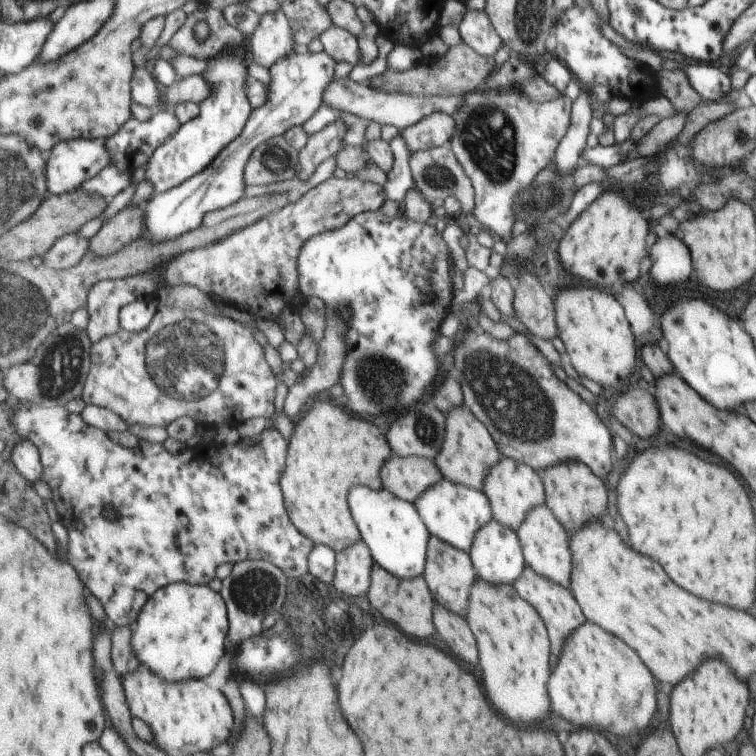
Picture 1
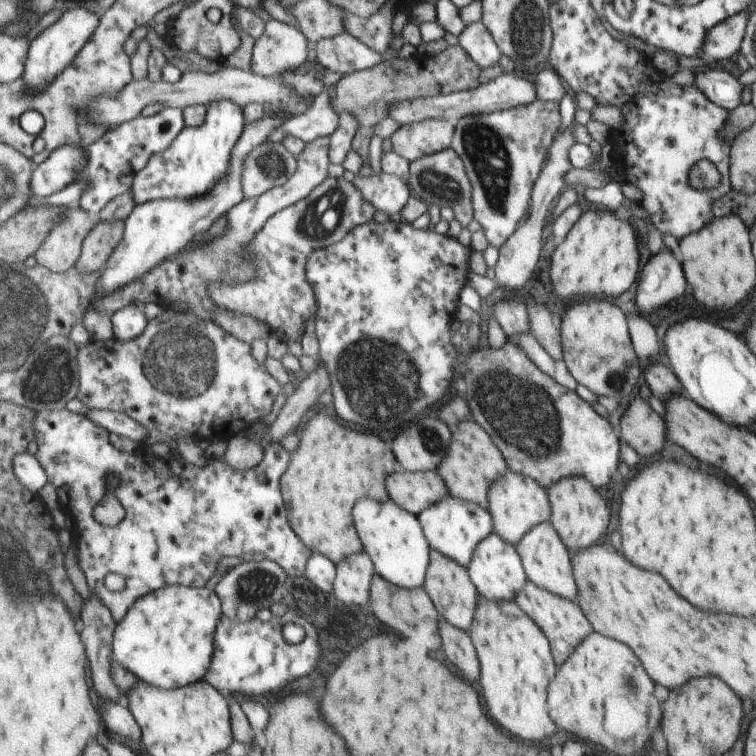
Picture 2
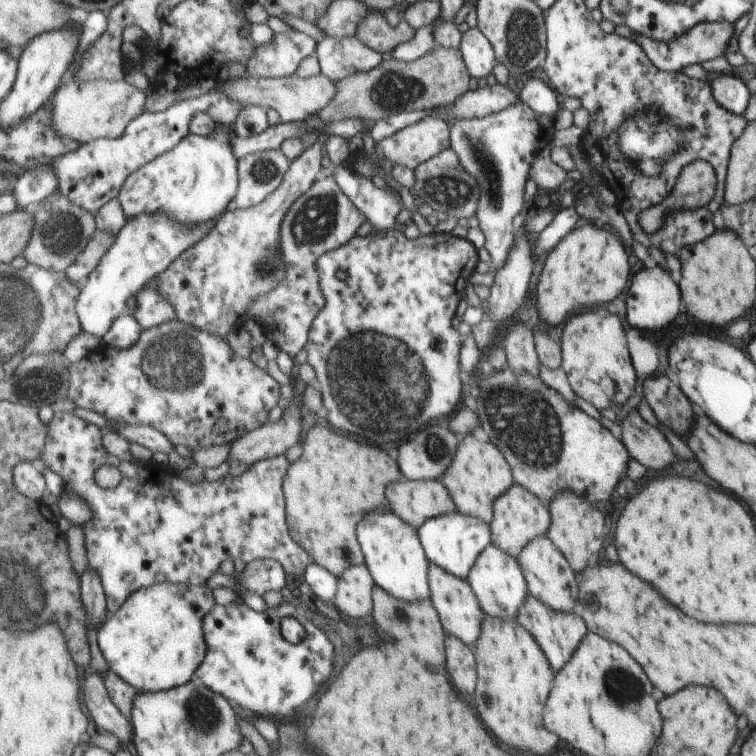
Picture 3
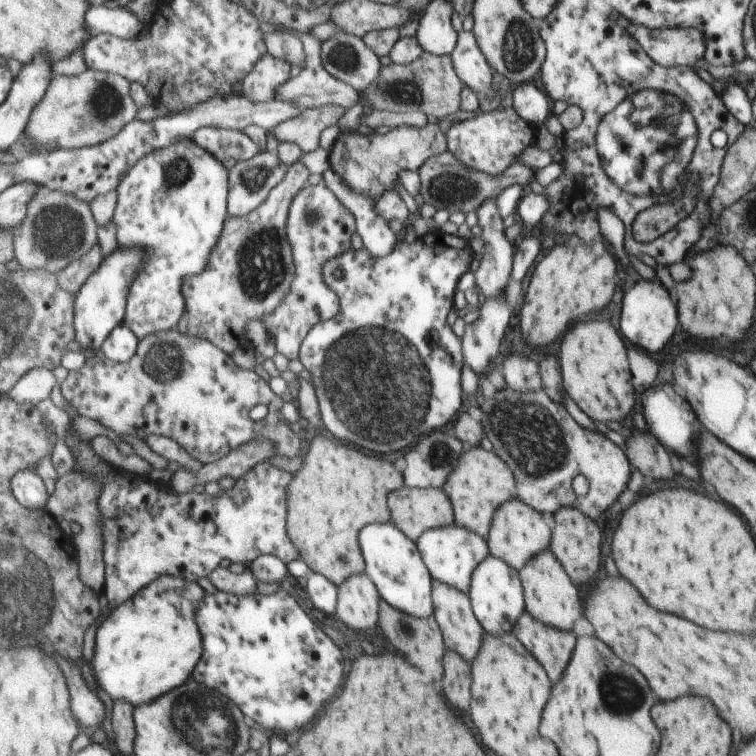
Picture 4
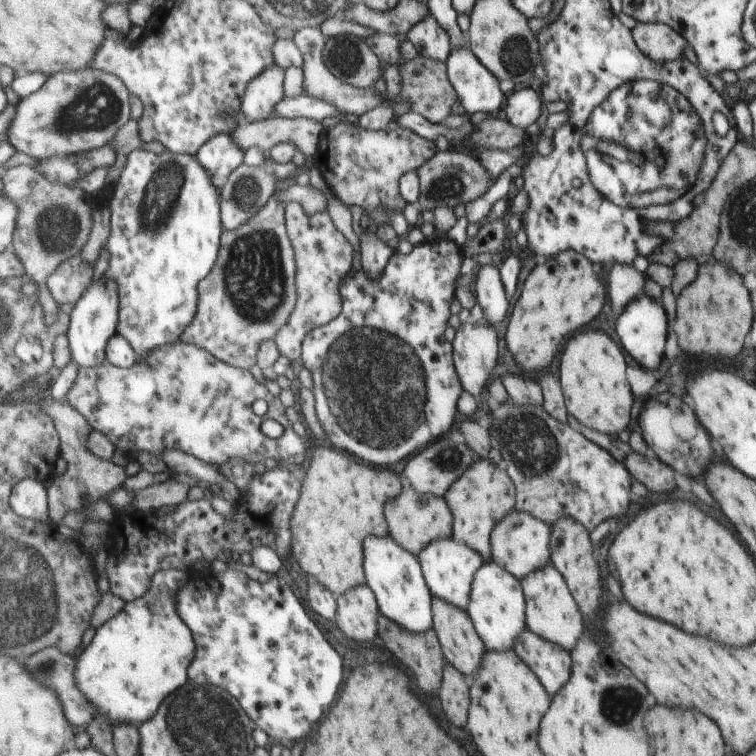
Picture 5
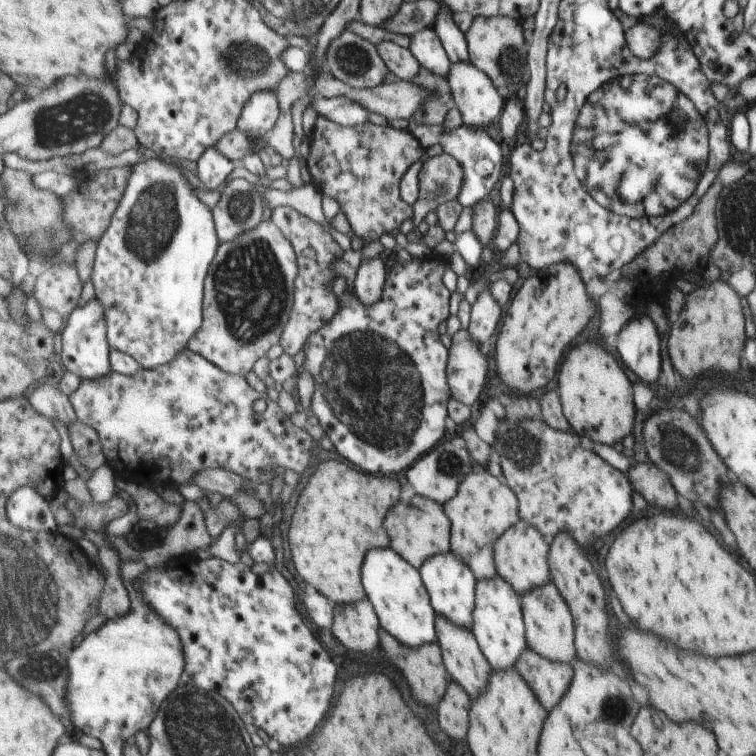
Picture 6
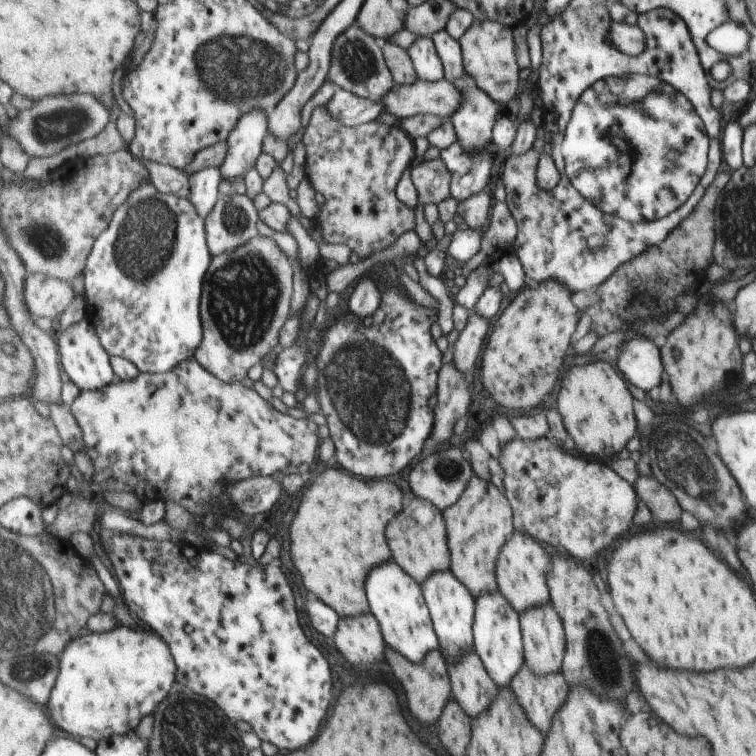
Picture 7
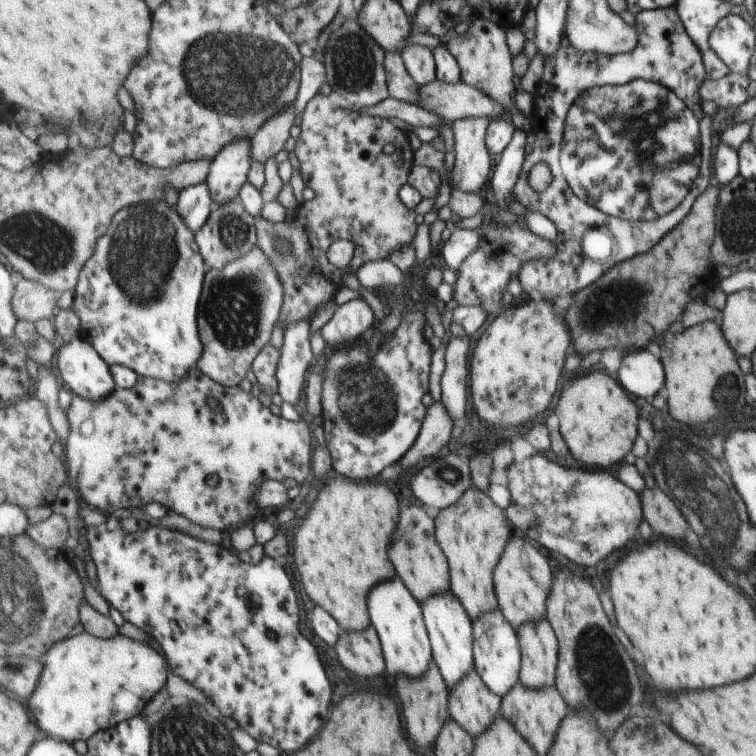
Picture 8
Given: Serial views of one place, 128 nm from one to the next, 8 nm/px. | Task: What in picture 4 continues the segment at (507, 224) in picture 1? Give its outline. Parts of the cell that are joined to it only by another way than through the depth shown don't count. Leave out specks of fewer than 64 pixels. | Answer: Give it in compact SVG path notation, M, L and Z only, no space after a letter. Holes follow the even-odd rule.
M503 105L467 119L453 123L446 132L448 151L461 162L465 168L483 172L489 176L505 172L514 162L519 161L519 154L531 146L533 132L525 124L513 106ZM497 196L485 200L476 208L477 225L481 228L483 242L481 260L474 272L474 284L479 289L481 299L495 298L507 288L511 272L511 244L503 236L503 218L499 215L495 200Z

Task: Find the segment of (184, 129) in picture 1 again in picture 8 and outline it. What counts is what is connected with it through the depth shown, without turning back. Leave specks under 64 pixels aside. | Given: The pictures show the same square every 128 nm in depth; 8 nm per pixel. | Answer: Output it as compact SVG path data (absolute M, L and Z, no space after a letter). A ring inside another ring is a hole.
M166 198L156 201L153 204L144 203L134 205L121 210L113 220L108 232L98 240L96 254L84 267L80 282L78 283L72 303L72 312L81 318L81 334L87 342L91 342L96 347L97 352L105 358L109 366L123 365L133 368L139 376L147 378L159 378L165 382L181 382L189 376L189 370L197 368L201 356L204 354L204 342L200 332L200 300L203 295L204 281L207 274L207 267L200 254L199 246L196 242L196 234L189 229L181 216L176 212L175 207L171 207Z

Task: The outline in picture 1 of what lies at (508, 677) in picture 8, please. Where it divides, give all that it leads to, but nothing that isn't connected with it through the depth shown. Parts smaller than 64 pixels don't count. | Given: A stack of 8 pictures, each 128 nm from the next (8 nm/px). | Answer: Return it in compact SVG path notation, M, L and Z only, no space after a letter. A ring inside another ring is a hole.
M493 518L487 524L483 524L475 536L471 538L471 546L468 552L472 560L472 566L476 571L476 578L481 578L487 584L513 584L521 570L527 565L524 562L523 554L519 546L519 540L516 532L507 526L501 526Z

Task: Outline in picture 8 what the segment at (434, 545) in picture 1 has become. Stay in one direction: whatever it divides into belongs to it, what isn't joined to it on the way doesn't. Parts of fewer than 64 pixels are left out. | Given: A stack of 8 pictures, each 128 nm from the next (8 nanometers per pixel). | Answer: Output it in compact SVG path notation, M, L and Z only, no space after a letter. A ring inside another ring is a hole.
M474 670L449 690L449 716L472 738L489 729L500 712L500 697L493 694Z

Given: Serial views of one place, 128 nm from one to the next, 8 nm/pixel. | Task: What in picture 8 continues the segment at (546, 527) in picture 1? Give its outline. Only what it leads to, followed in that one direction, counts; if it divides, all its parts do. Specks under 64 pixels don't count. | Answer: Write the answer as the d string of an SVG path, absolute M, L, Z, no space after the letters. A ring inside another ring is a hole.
M547 616L515 628L519 636L519 681L525 688L543 688L555 682L558 657L557 638Z

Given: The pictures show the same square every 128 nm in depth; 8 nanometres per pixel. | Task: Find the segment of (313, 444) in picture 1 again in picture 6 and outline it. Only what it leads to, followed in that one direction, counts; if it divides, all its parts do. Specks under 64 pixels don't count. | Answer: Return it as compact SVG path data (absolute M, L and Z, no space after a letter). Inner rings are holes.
M339 460L320 462L318 466L302 490L292 516L292 560L308 587L323 593L333 605L357 603L366 598L360 582L365 552L391 546L382 521L387 510L399 501L399 484L393 476L369 476Z

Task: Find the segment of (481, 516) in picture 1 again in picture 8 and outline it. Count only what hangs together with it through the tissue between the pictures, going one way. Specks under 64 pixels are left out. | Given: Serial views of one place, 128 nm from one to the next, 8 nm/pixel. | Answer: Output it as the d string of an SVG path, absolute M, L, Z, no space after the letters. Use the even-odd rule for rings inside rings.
M449 588L443 594L425 598L421 606L423 626L425 626L429 638L429 654L435 662L437 670L440 671L445 686L452 689L457 682L461 681L461 678L465 677L465 674L474 670L475 666L475 663L471 660L471 640L473 640L473 636L471 636L471 622L469 622L468 611L451 594Z

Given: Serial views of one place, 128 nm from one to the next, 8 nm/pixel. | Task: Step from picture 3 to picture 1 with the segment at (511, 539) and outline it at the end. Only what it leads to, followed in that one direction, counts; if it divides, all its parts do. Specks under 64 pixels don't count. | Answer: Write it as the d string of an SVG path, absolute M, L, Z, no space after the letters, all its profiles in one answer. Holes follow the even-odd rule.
M501 456L497 465L491 466L488 470L481 490L488 498L493 520L516 532L529 510L532 510L533 506L543 504L543 486L544 484L541 484L539 476L533 472L531 466L523 462L515 462L513 458Z

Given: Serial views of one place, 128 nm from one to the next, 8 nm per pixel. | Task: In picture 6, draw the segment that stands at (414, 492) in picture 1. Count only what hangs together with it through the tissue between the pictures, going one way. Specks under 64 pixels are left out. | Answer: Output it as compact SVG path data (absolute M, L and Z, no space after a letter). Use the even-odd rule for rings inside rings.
M399 474L398 482L401 484L401 500L392 508L387 510L386 516L382 521L382 528L386 536L391 540L391 549L400 556L404 562L417 570L424 564L426 559L443 555L450 550L450 523L442 512L442 506L435 503L432 499L415 496L412 488L403 474Z

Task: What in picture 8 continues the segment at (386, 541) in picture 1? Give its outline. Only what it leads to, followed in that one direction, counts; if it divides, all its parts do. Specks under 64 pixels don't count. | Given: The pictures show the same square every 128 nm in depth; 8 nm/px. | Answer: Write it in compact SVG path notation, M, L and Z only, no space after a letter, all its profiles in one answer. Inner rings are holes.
M393 576L391 580L379 582L377 590L369 590L369 622L371 628L376 630L377 638L380 640L381 650L384 656L384 670L391 676L403 674L407 678L419 678L425 674L429 660L429 638L427 630L423 626L421 616L422 606L412 594L408 587L401 582L399 576Z

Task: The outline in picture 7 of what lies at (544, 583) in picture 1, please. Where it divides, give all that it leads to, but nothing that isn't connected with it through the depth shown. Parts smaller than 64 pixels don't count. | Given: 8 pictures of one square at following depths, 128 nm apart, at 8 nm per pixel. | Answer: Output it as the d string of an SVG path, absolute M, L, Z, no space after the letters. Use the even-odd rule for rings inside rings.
M524 664L509 684L517 704L527 716L529 724L535 726L543 736L547 734L553 714L561 708L567 698L567 682L560 671L535 676Z

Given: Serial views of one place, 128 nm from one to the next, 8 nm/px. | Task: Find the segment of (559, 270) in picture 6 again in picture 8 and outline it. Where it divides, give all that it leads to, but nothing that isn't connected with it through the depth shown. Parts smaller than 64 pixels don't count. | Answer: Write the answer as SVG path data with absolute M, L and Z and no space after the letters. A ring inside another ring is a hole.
M527 298L507 306L483 330L473 346L469 364L471 407L479 420L503 428L519 428L545 412L557 390L569 336L561 316L551 312L551 304L529 302Z

